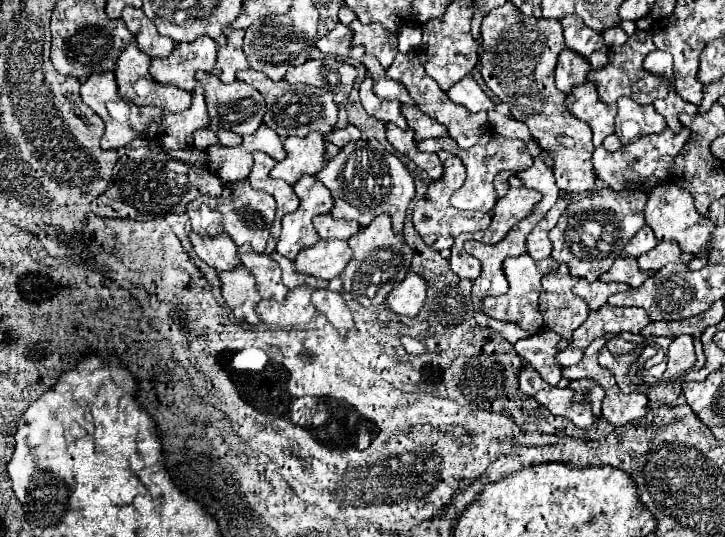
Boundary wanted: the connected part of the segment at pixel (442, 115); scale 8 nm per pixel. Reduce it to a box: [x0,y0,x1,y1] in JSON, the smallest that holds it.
[386,53,488,149]

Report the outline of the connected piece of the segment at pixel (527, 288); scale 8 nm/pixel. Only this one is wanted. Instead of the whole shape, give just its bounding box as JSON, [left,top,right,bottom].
[482,255,542,335]

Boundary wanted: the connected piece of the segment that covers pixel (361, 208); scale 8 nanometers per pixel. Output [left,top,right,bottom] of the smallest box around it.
[316,139,414,231]

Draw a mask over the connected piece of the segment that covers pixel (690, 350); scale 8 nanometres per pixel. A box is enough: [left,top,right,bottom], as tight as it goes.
[663,335,696,380]

